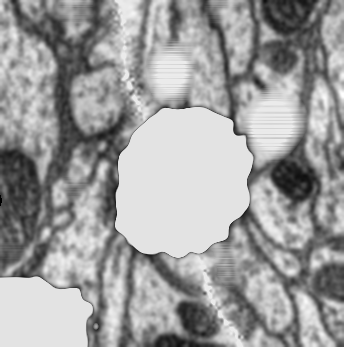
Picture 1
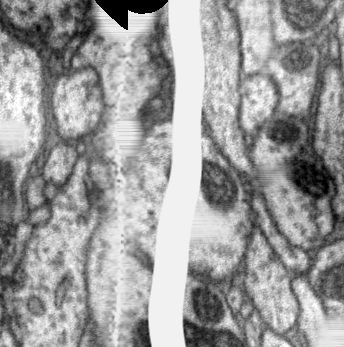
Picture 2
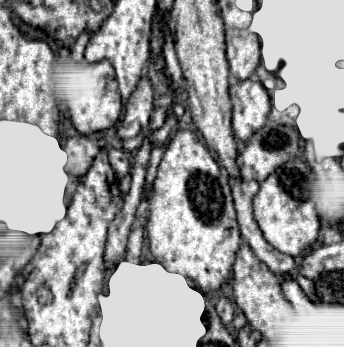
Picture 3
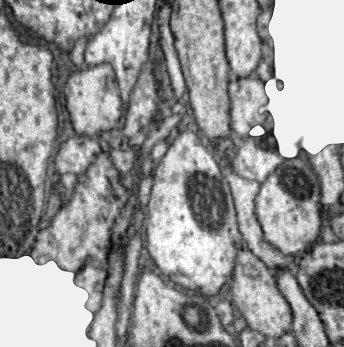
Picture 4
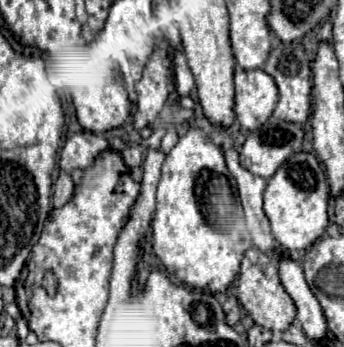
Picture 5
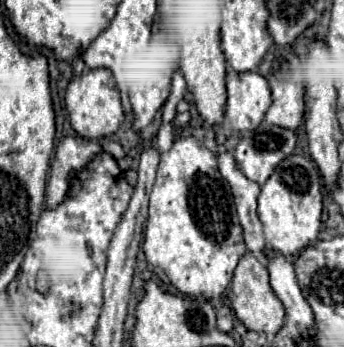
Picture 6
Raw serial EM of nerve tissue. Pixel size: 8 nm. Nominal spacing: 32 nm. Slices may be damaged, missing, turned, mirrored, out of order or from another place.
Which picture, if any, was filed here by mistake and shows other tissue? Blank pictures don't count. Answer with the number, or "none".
none

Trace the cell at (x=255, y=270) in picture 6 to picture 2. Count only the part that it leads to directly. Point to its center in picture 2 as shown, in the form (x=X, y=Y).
(x=266, y=284)

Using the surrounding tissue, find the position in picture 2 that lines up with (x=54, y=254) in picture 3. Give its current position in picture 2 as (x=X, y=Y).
(x=38, y=262)

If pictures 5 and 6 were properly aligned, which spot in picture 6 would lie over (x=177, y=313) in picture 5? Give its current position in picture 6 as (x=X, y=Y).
(x=170, y=318)

